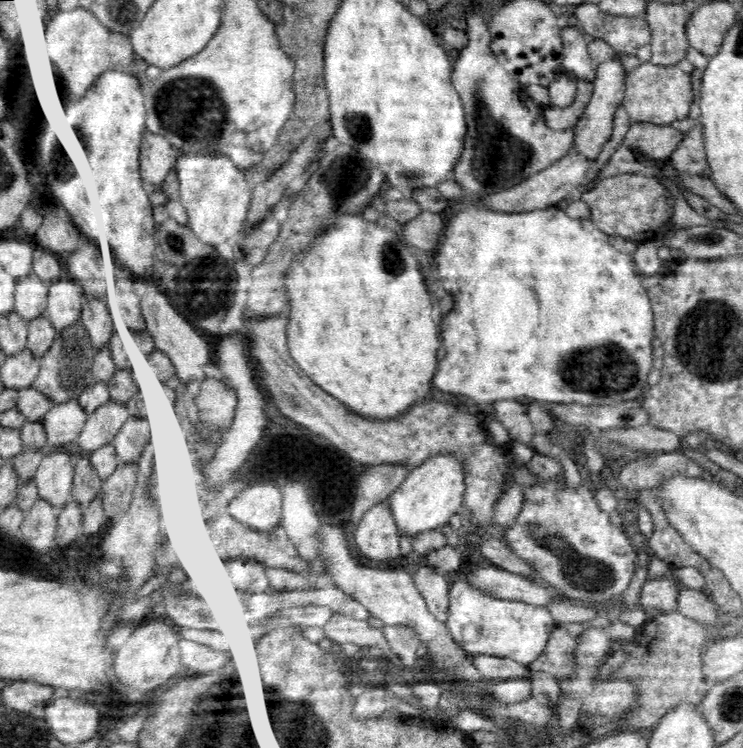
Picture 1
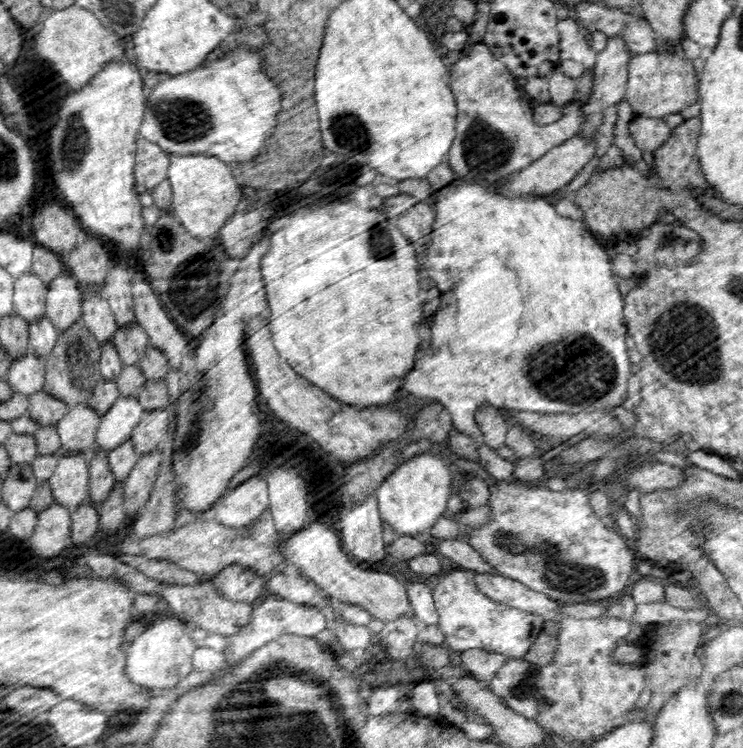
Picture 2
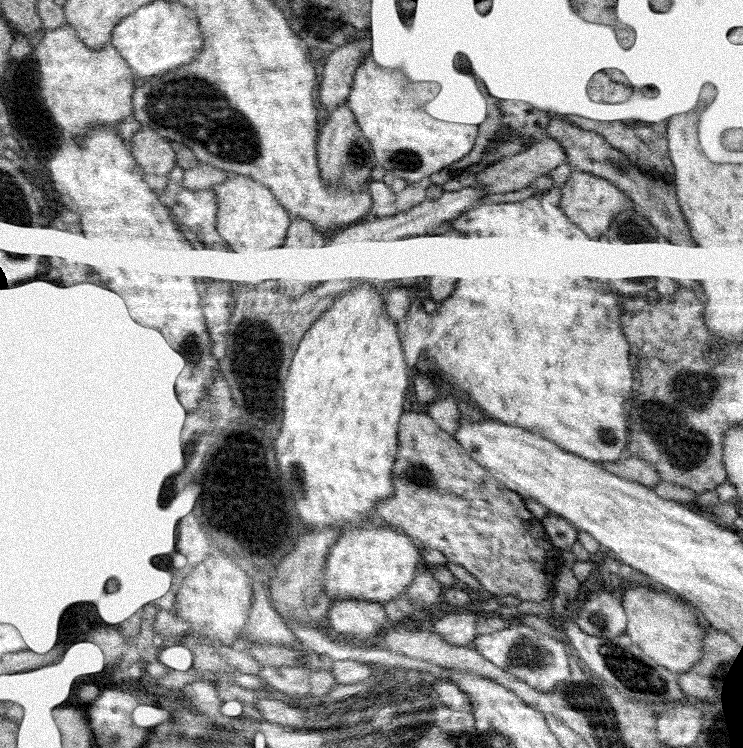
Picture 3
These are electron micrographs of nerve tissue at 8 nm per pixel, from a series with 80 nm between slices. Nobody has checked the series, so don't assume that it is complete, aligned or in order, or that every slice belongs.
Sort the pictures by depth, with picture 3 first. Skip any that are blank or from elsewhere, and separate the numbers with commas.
3, 1, 2

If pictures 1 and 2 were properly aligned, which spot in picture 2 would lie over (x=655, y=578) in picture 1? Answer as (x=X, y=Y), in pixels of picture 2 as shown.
(x=651, y=582)

